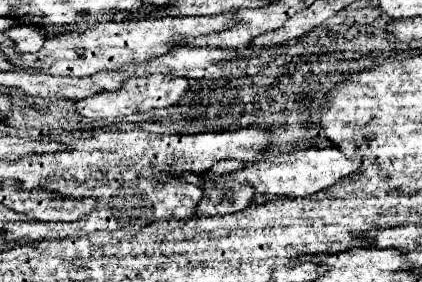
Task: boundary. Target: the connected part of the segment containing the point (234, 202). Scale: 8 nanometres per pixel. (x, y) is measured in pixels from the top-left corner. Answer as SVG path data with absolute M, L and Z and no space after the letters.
M222 176L212 190L204 190L202 200L198 202L198 216L216 216L232 214L244 210L254 196L254 188L248 184L234 182L230 176Z

